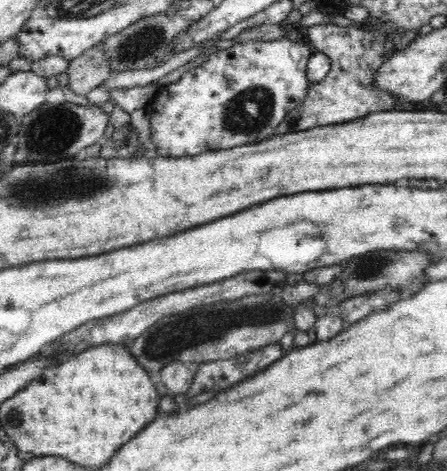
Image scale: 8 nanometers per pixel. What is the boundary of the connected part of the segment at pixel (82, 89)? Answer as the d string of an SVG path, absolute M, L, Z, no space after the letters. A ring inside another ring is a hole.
M99 43L71 60L67 66L67 74L68 88L80 96L86 96L88 92L110 78L113 72L105 57L103 44Z

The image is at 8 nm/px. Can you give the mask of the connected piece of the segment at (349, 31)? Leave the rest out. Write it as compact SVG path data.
M333 23L316 24L307 28L309 42L317 51L323 52L331 62L328 76L318 83L312 83L308 94L301 102L286 113L280 126L276 128L276 135L310 130L310 128L324 127L334 124L344 124L371 112L391 111L398 104L397 96L389 92L382 92L373 84L373 76L380 65L388 60L396 51L394 41L385 34L378 34L351 26L338 26Z

